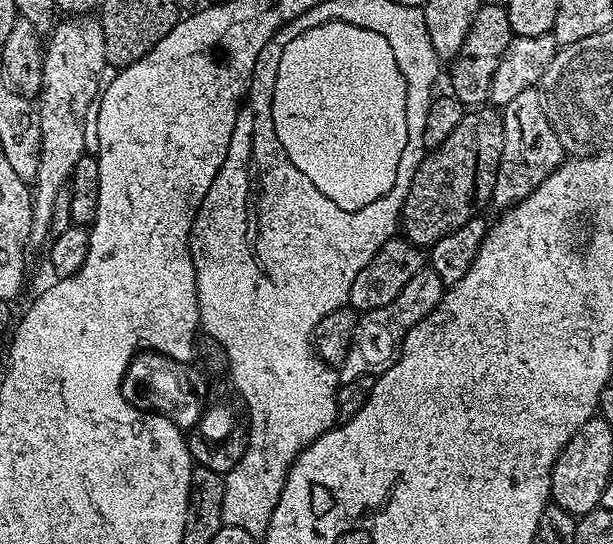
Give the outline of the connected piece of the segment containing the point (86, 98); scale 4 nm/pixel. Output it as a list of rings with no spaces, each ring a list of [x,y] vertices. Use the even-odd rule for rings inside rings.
[[[72,16],[63,22],[55,23],[54,29],[47,35],[44,48],[44,86],[38,95],[40,127],[42,128],[42,152],[38,172],[34,179],[32,192],[32,219],[30,220],[30,243],[33,247],[43,247],[49,241],[54,216],[54,199],[58,192],[69,185],[78,160],[85,157],[84,141],[90,138],[90,115],[98,102],[102,90],[100,77],[106,71],[106,44],[102,36],[99,21],[92,16]]]

